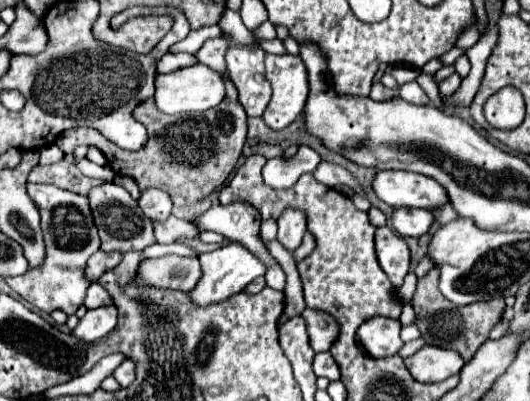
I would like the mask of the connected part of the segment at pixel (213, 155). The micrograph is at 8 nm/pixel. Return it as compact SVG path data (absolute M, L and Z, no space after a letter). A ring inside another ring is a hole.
M224 78L224 84L224 100L216 108L200 114L168 116L156 108L152 98L138 104L134 110L134 118L138 118L138 122L142 122L148 130L148 144L138 152L118 148L94 128L72 128L58 136L56 146L66 154L74 152L74 148L80 144L96 146L104 152L110 168L116 174L134 178L142 192L160 188L170 194L174 206L194 206L226 182L242 154L242 146L246 140L246 112L238 102L234 84L228 78Z

